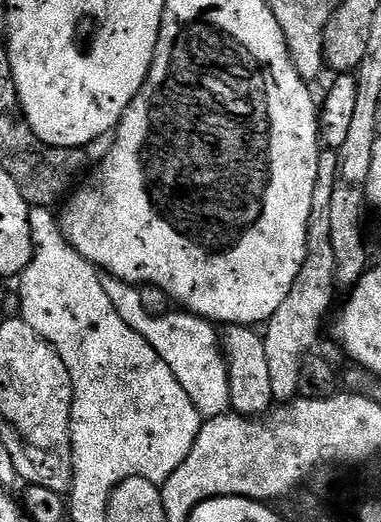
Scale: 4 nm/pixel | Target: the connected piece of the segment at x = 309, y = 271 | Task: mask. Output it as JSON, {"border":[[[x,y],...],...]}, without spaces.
{"border":[[[332,151],[321,152],[306,235],[306,259],[302,263],[302,271],[298,271],[298,279],[294,279],[290,295],[286,295],[282,307],[274,311],[262,333],[266,347],[266,363],[270,363],[272,395],[280,403],[291,402],[299,394],[302,367],[309,354],[315,350],[312,348],[320,337],[320,324],[323,323],[324,316],[331,311],[332,300],[335,299],[336,293],[338,294],[334,243],[330,243],[330,203],[334,196],[337,171],[337,154]]]}

